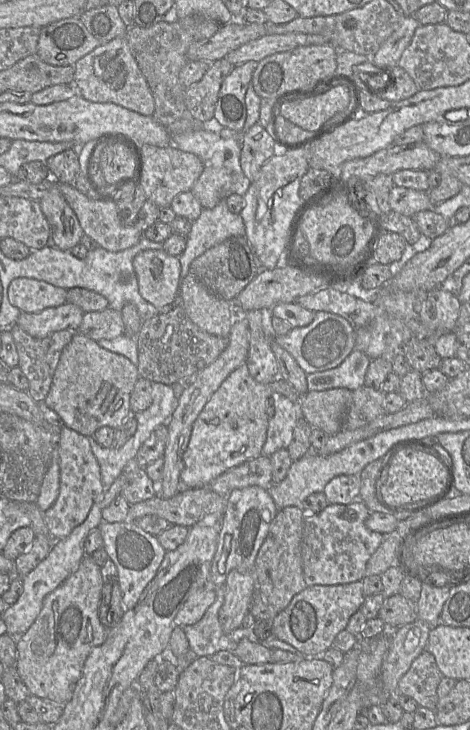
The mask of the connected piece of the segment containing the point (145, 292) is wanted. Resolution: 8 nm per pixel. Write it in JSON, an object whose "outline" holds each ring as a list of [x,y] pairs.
{"outline":[[[148,249],[135,256],[133,266],[141,296],[156,308],[171,305],[180,286],[179,257]]]}

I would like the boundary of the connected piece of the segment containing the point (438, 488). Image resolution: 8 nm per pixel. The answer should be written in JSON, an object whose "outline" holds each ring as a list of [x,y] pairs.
{"outline":[[[404,448],[389,463],[386,481],[381,486],[381,495],[389,506],[415,506],[423,499],[440,494],[448,481],[449,471],[439,458],[417,448]]]}

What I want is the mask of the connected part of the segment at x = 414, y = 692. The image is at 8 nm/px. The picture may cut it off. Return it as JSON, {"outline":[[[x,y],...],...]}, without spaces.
{"outline":[[[424,650],[399,680],[397,693],[410,697],[420,707],[434,711],[438,701],[436,690],[442,677],[434,657]]]}

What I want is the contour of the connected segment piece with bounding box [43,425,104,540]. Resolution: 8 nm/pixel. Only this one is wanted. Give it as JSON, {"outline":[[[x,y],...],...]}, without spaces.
{"outline":[[[62,425],[57,430],[57,446],[60,467],[59,493],[52,506],[43,513],[45,524],[53,540],[64,539],[80,525],[104,491],[100,467],[88,437]]]}

